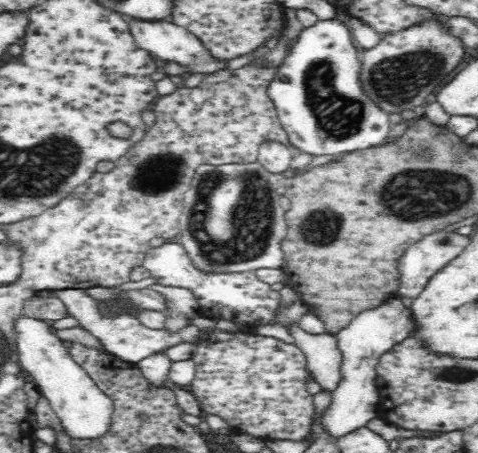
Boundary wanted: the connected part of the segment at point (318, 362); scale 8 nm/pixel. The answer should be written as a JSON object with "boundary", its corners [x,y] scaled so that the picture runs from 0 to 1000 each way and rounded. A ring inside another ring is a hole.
{"boundary":[[[613,717],[605,735],[615,744],[617,762],[634,773],[649,832],[659,834],[672,857],[695,865],[711,830],[713,781],[703,764],[701,740],[638,735],[623,717]]]}

